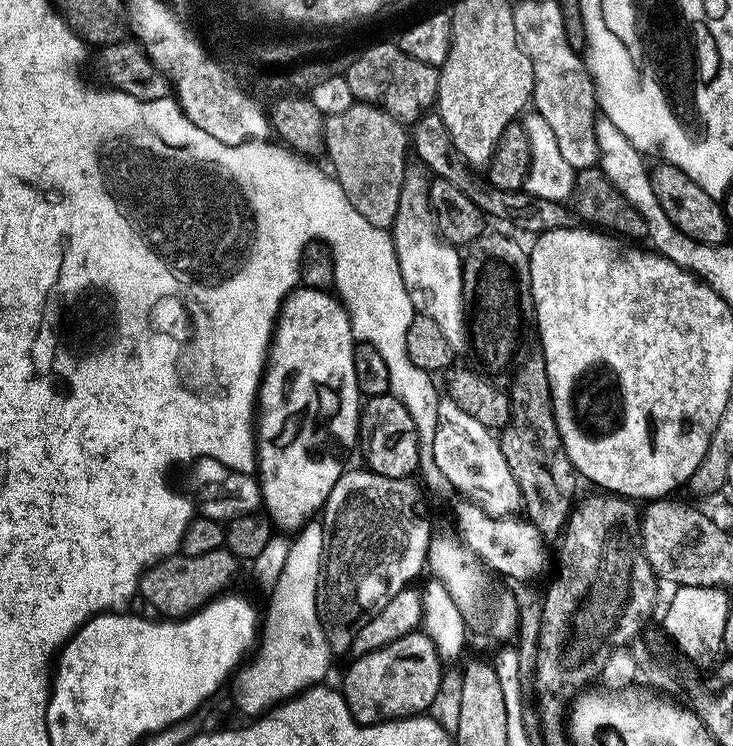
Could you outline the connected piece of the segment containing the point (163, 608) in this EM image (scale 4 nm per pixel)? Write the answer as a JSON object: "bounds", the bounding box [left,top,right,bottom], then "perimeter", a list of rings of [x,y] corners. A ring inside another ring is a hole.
{"bounds":[139,547,238,617],"perimeter":[[[227,547],[210,550],[210,554],[175,555],[165,555],[157,560],[140,578],[139,595],[141,597],[144,595],[145,602],[153,604],[161,612],[161,614],[159,613],[161,617],[191,616],[193,612],[199,612],[200,609],[225,595],[231,589],[228,587],[231,586],[232,579],[236,576],[238,561],[236,555],[229,552]]]}

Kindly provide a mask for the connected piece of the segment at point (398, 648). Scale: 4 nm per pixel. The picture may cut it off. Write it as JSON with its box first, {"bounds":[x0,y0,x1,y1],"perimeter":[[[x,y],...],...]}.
{"bounds":[342,630,442,724],"perimeter":[[[417,630],[351,661],[344,676],[342,695],[358,724],[379,724],[385,720],[402,720],[431,709],[434,694],[440,689],[442,661],[434,642]]]}

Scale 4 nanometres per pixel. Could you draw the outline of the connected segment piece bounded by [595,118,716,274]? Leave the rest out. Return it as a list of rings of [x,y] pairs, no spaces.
[[[607,118],[595,121],[595,131],[596,145],[600,151],[598,167],[604,171],[606,178],[610,178],[610,182],[614,182],[622,198],[626,198],[626,202],[630,202],[630,206],[634,206],[634,210],[642,214],[648,231],[647,239],[652,240],[651,247],[670,262],[682,266],[687,272],[707,274],[712,264],[716,264],[716,256],[708,252],[708,244],[682,234],[682,230],[678,230],[678,226],[674,226],[674,222],[666,218],[666,210],[662,210],[662,205],[654,195],[654,188],[650,186],[648,178],[650,168],[647,163],[644,165],[645,157],[642,153],[633,146],[630,138],[626,138],[626,134],[622,134],[622,130],[618,130],[618,126],[614,126],[614,122],[610,122]]]

